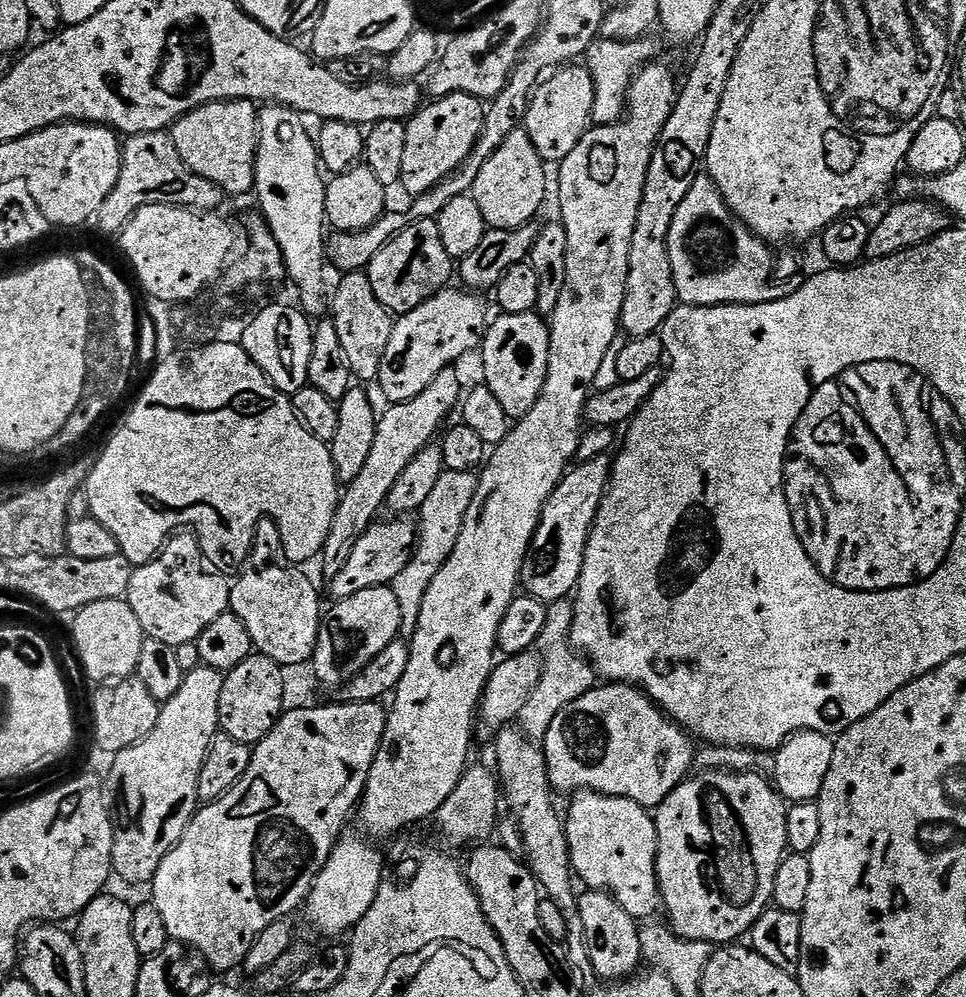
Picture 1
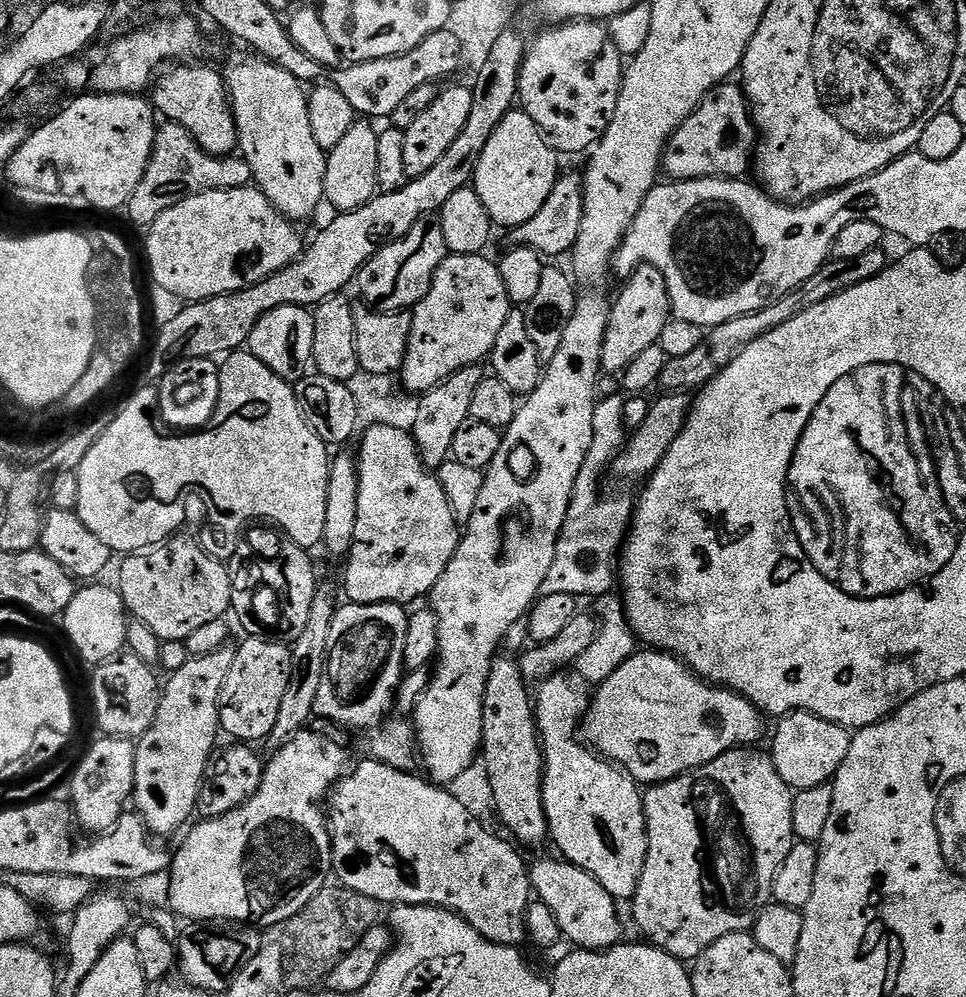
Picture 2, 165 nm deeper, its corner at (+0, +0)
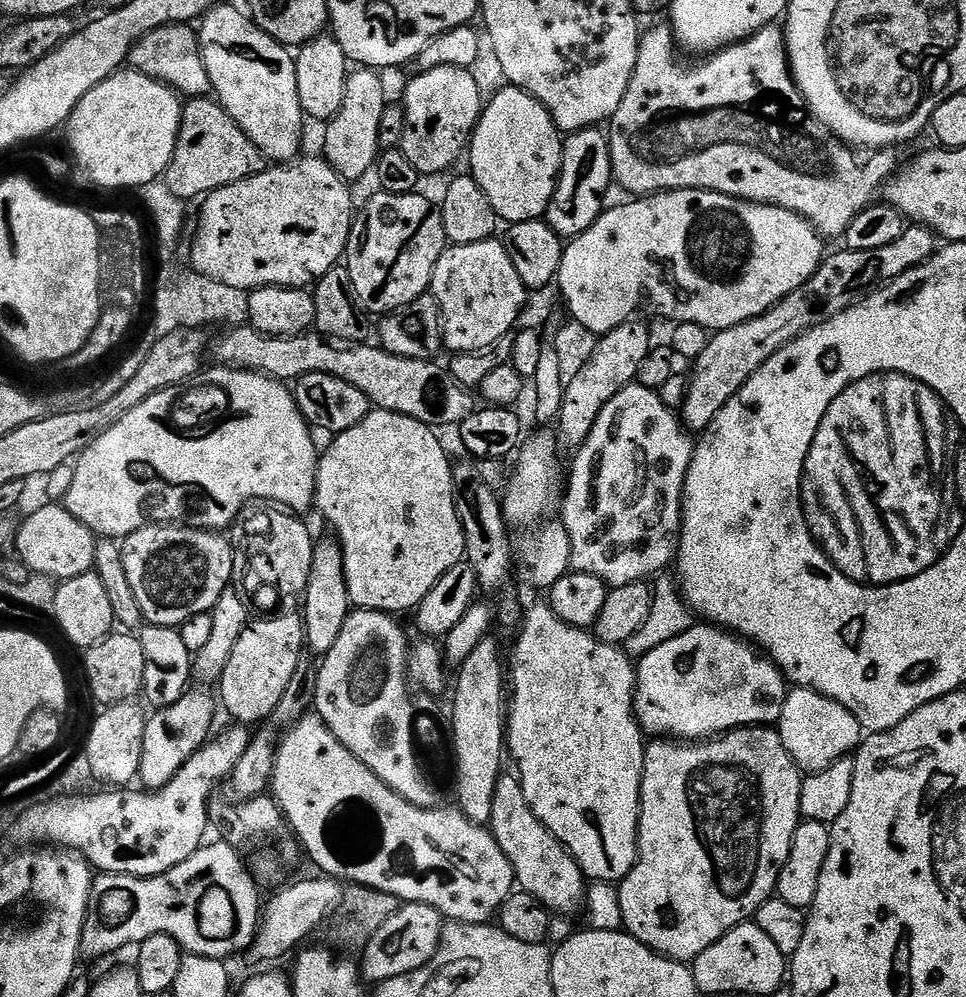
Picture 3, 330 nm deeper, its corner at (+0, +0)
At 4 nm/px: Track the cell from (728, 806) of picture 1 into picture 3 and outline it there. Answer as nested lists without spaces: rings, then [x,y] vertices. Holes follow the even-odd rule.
[[[772,726],[755,728],[735,728],[711,740],[699,742],[677,742],[671,738],[656,738],[645,747],[644,769],[640,782],[640,828],[636,831],[636,865],[626,879],[619,881],[621,918],[623,931],[630,933],[638,942],[642,942],[650,951],[659,956],[669,956],[672,960],[691,962],[702,950],[710,950],[734,926],[751,921],[758,909],[766,901],[773,899],[778,882],[778,874],[790,858],[790,846],[796,828],[802,822],[800,799],[802,798],[802,773],[800,767],[792,761],[779,731]]]

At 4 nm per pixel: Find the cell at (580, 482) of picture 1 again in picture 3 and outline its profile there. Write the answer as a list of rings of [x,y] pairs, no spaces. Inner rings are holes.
[[[923,226],[905,227],[898,242],[882,246],[882,250],[858,250],[850,252],[839,250],[825,255],[820,269],[812,275],[794,294],[782,298],[762,315],[750,318],[738,326],[724,328],[715,333],[694,358],[696,369],[692,377],[687,377],[688,389],[684,394],[684,404],[678,409],[678,415],[687,431],[702,434],[718,418],[718,410],[738,394],[738,390],[748,381],[771,356],[778,354],[792,340],[799,338],[814,326],[842,314],[851,304],[859,304],[875,292],[889,284],[894,278],[906,274],[914,266],[929,260],[937,251],[938,240]]]

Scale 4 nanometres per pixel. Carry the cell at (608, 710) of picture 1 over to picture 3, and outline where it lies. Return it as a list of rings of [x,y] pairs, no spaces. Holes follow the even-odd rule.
[[[707,622],[688,627],[684,633],[650,650],[638,660],[635,670],[632,711],[641,732],[677,742],[711,740],[735,728],[779,725],[782,706],[790,691],[784,676],[763,652],[749,641]]]

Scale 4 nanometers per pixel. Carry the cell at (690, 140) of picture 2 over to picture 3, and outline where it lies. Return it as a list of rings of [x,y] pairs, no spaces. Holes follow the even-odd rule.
[[[769,26],[755,32],[753,36],[731,44],[728,48],[711,53],[701,64],[680,64],[676,57],[678,45],[673,37],[671,27],[652,28],[640,37],[638,62],[634,66],[634,74],[630,78],[630,86],[626,86],[626,94],[622,98],[622,106],[612,115],[610,127],[607,129],[608,149],[612,163],[612,178],[618,185],[621,184],[626,191],[632,192],[633,197],[650,196],[657,192],[673,188],[708,188],[712,192],[721,192],[732,196],[735,200],[748,200],[751,204],[772,204],[775,208],[785,208],[798,214],[803,220],[808,221],[821,237],[843,237],[844,231],[850,222],[863,208],[868,207],[877,199],[878,193],[884,185],[896,175],[896,152],[892,150],[872,150],[867,154],[858,154],[857,149],[837,140],[832,133],[822,127],[817,120],[813,120],[796,83],[792,80],[792,69],[788,67],[788,53],[784,51],[784,33],[779,27]]]

